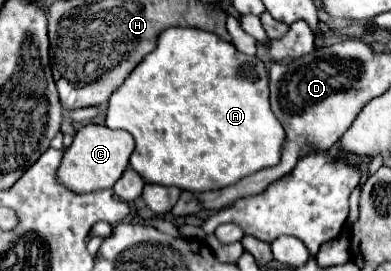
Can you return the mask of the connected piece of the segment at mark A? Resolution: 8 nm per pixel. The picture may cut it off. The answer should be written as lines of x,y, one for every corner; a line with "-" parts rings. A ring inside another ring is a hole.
172,27
160,33
156,49
140,61
126,81
112,93
106,127
126,129
136,141
130,167
146,181
204,193
228,187
280,161
284,129
268,103
268,73
258,57
240,53
232,43
200,29

